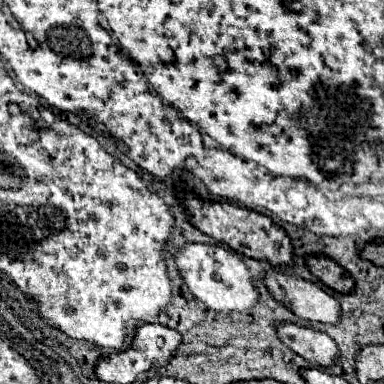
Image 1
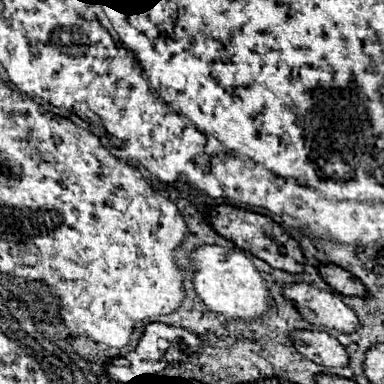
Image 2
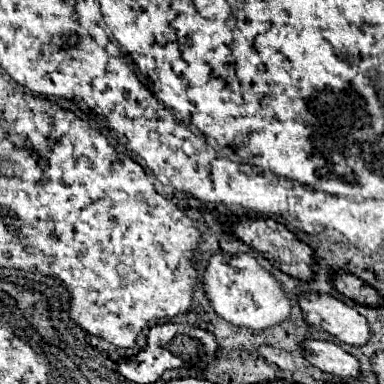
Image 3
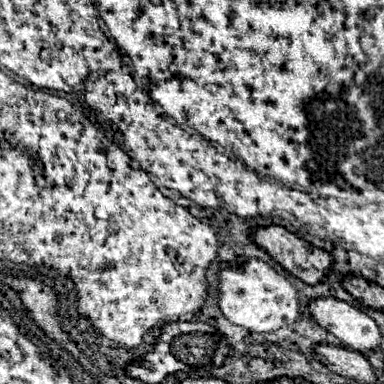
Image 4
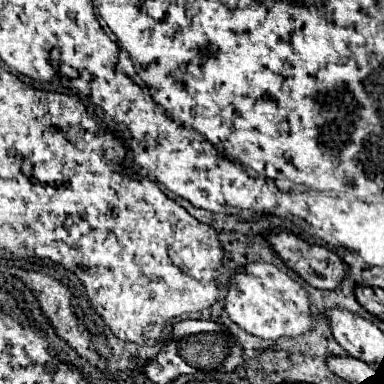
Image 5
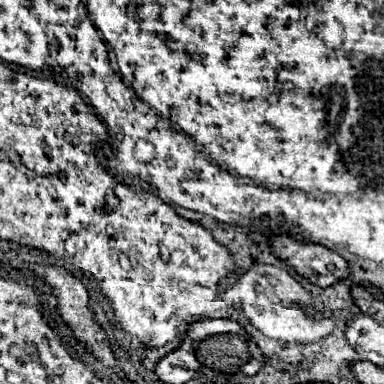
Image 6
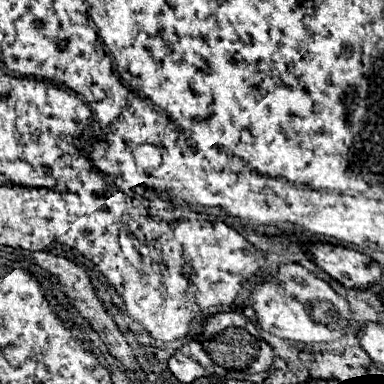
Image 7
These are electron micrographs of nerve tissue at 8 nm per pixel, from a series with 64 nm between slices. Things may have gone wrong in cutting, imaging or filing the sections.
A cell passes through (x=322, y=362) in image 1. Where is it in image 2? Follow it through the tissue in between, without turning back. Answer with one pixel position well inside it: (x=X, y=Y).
(x=317, y=346)

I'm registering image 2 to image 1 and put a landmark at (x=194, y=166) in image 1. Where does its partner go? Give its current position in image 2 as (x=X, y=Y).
(x=194, y=165)

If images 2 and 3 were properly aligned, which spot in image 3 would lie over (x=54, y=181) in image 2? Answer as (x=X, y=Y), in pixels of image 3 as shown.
(x=56, y=181)

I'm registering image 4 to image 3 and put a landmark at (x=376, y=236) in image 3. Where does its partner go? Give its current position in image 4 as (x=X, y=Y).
(x=373, y=234)

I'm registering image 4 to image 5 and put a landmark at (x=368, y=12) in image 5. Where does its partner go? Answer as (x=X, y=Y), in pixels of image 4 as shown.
(x=370, y=12)

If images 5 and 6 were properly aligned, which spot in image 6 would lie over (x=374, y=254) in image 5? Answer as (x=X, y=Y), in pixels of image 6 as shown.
(x=363, y=249)

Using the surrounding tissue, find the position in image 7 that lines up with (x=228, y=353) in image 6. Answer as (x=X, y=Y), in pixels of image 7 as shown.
(x=226, y=347)

